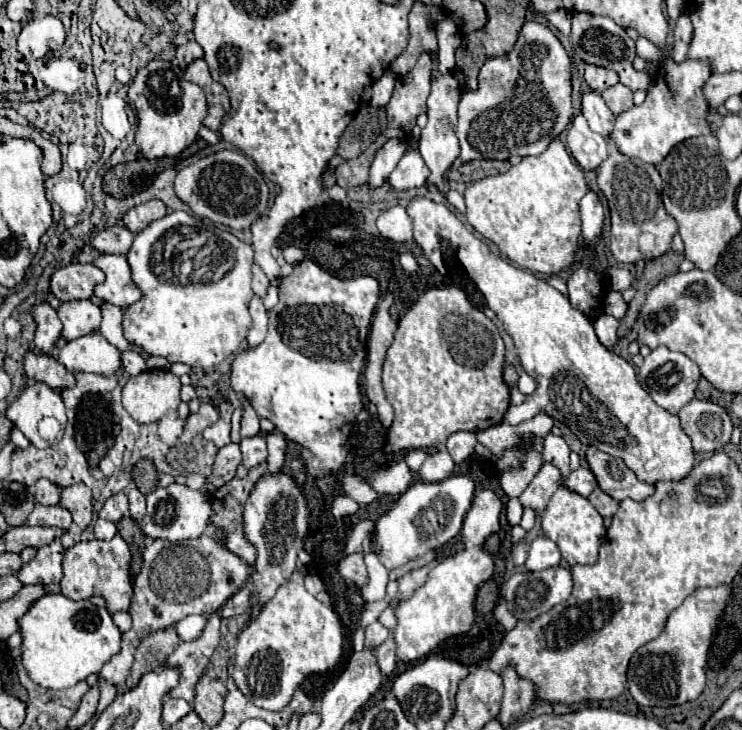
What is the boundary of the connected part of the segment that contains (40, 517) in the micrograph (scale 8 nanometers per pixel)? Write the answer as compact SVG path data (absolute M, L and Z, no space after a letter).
M36 503L34 511L28 515L26 525L40 525L40 527L60 527L60 529L68 529L72 525L72 515L70 511L66 511L60 505L54 507L44 507L40 503Z

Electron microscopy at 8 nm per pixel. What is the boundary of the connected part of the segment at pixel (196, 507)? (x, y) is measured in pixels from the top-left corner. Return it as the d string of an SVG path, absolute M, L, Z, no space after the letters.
M168 485L168 487L156 487L148 497L146 497L148 509L144 519L140 521L140 527L144 535L152 539L168 539L172 543L184 541L184 539L196 539L204 533L208 527L208 519L212 515L210 501L204 493L192 491L186 485Z

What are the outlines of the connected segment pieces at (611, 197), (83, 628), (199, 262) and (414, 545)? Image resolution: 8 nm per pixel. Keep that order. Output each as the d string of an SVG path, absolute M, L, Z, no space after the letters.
M608 139L608 159L596 169L598 187L608 199L612 215L612 253L618 263L636 263L656 259L670 251L670 241L678 231L676 221L664 211L662 205L662 179L654 165L636 157L624 157L616 143Z
M46 593L44 597L36 599L28 613L20 617L20 635L22 635L22 665L28 671L30 679L38 683L44 689L66 689L76 685L78 681L84 681L92 673L100 673L104 663L110 661L112 655L120 651L120 629L114 625L112 615L106 611L106 607L96 607L88 599L72 601L64 597L62 593Z
M172 211L134 235L126 259L132 267L132 279L142 291L142 299L124 309L124 337L132 345L142 347L148 355L160 355L170 363L186 363L204 369L218 365L238 351L252 327L248 301L252 297L250 265L254 255L248 243L186 211Z
M450 475L448 479L438 483L414 481L376 521L374 553L380 559L380 563L388 571L392 571L406 565L408 561L426 555L426 551L438 549L452 541L462 529L462 519L470 509L474 489L476 483L468 475Z

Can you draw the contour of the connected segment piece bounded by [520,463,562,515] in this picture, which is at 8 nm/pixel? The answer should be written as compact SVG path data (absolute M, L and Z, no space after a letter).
M544 463L542 469L536 473L536 477L532 479L532 483L524 489L524 493L520 495L520 503L524 507L534 509L538 515L544 511L544 505L548 505L550 497L554 495L554 491L560 487L560 471L550 465Z

